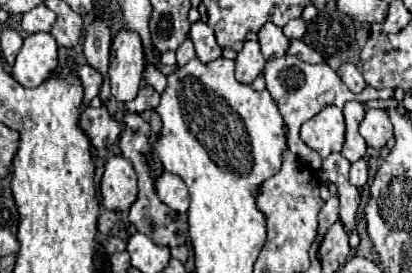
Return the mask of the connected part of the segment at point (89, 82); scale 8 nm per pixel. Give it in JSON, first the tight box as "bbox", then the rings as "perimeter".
{"bbox":[77,64,103,106],"perimeter":[[[89,64],[79,66],[77,76],[81,78],[83,88],[85,88],[83,106],[89,106],[89,102],[91,102],[95,96],[99,96],[99,92],[101,92],[101,80],[103,80],[103,76],[101,76],[101,72],[97,72],[95,68],[89,68]]]}

